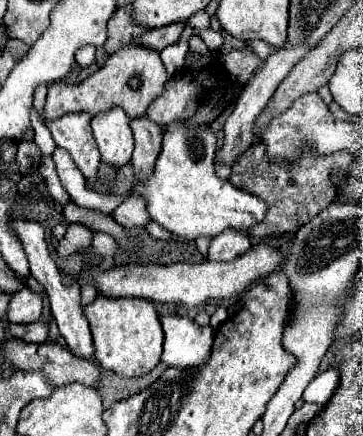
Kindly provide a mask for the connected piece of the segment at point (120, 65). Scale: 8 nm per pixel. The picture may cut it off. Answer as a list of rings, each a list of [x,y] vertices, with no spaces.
[[[131,43],[119,49],[115,55],[111,55],[105,61],[105,65],[93,75],[89,75],[83,83],[69,85],[59,81],[47,87],[43,117],[51,121],[57,117],[63,117],[65,113],[79,113],[79,111],[91,113],[95,117],[101,111],[113,109],[113,105],[123,107],[131,119],[143,117],[147,107],[165,91],[165,83],[167,83],[167,71],[165,71],[165,65],[161,63],[159,53],[145,47],[135,47]]]

